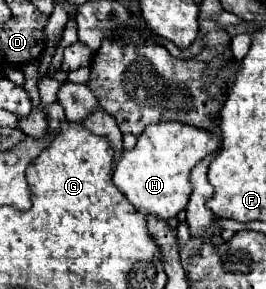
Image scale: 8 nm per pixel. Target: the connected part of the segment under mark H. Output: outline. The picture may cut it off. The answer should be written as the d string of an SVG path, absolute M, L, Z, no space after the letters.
M158 123L150 125L137 138L136 145L130 151L124 151L116 169L114 185L124 193L124 197L138 211L158 215L160 219L176 217L188 203L190 171L206 157L218 151L218 139L210 131L190 127L186 123Z

